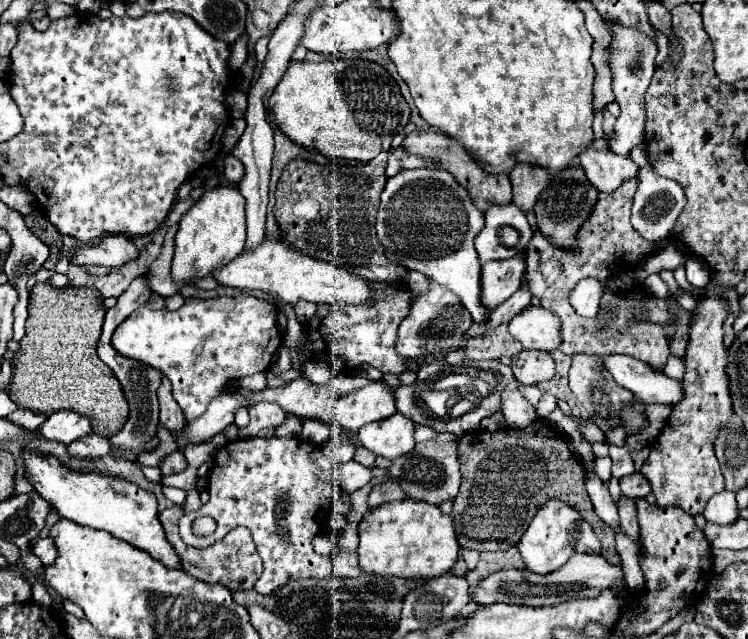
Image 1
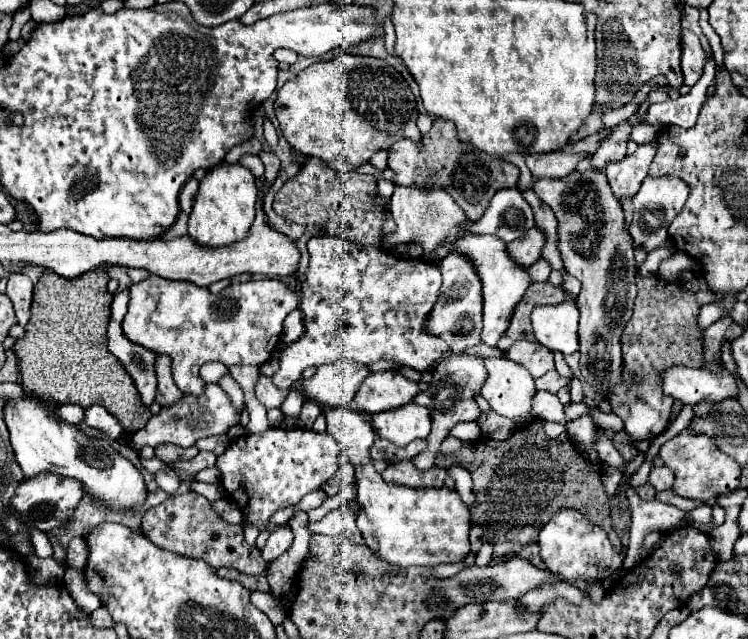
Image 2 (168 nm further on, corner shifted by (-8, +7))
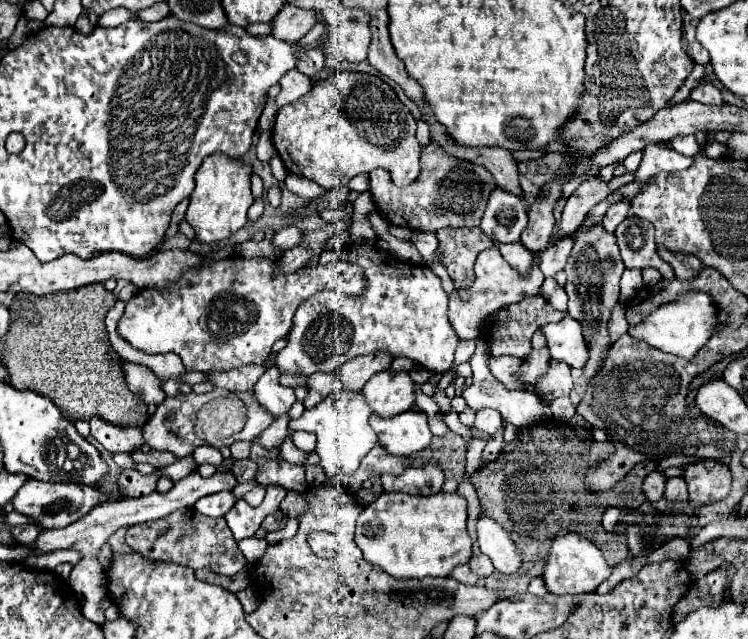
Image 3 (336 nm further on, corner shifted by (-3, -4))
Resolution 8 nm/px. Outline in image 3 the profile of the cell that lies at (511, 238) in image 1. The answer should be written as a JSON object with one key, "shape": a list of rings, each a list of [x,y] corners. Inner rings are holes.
{"shape":[[[496,188],[490,194],[480,228],[496,244],[502,244],[502,242],[512,244],[520,240],[520,234],[526,228],[526,222],[528,222],[528,216],[520,200],[514,194],[504,192],[502,188]]]}

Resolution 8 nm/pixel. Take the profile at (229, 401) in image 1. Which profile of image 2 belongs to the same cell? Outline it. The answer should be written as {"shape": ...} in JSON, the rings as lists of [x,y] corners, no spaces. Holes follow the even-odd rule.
{"shape":[[[327,233],[313,237],[307,243],[307,249],[311,259],[305,271],[299,303],[305,331],[299,337],[299,341],[285,347],[279,357],[281,367],[273,375],[273,383],[279,389],[291,389],[301,379],[301,373],[307,367],[319,367],[323,363],[335,363],[339,359],[351,359],[365,365],[371,365],[379,359],[395,359],[417,371],[429,371],[439,359],[443,359],[443,355],[449,351],[447,343],[427,333],[427,313],[431,313],[441,287],[439,263],[429,263],[423,259],[411,259],[401,255],[397,257],[389,251],[383,251],[381,247],[355,245],[345,237]]]}

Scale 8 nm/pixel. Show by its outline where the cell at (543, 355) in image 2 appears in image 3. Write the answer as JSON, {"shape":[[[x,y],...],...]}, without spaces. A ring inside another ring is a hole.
{"shape":[[[498,356],[498,358],[490,358],[490,372],[506,384],[506,388],[512,390],[522,390],[524,384],[520,380],[514,378],[514,374],[518,372],[518,368],[522,366],[522,360],[514,358],[514,356]]]}

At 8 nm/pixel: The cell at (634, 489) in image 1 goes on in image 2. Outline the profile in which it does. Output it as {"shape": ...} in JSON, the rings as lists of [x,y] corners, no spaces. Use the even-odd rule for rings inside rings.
{"shape":[[[655,467],[653,471],[651,471],[651,475],[649,475],[649,483],[657,489],[657,491],[665,491],[665,489],[671,489],[671,485],[673,485],[673,473],[671,473],[671,469],[667,469],[667,467]]]}

